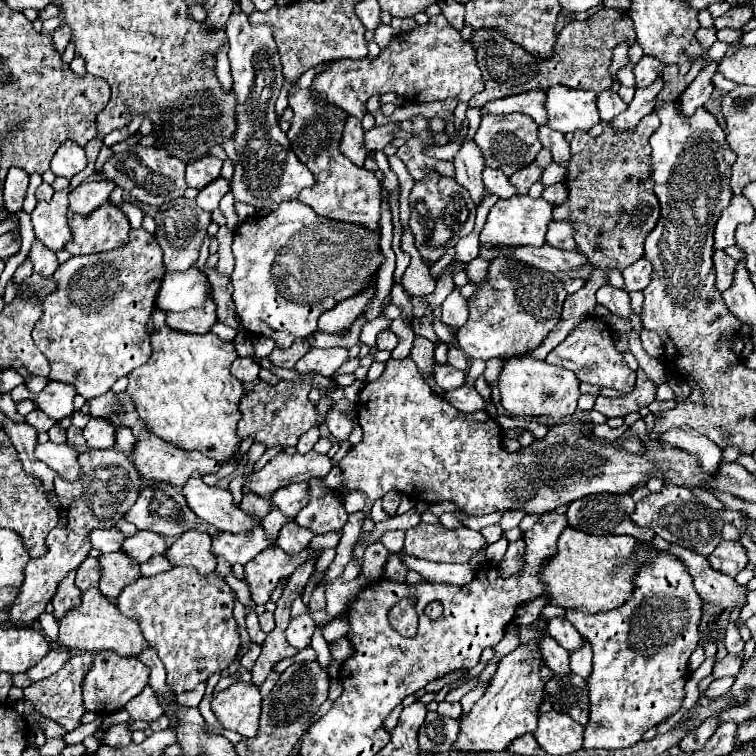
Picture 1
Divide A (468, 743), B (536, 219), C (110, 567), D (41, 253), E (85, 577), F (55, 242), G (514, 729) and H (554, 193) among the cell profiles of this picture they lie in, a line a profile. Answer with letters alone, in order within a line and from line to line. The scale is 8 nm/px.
A G
B
C
D
E
F
H

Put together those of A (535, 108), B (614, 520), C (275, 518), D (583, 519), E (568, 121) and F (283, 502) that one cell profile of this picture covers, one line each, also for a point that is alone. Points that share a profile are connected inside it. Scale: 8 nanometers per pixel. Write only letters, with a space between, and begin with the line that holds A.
A
B D
C
E
F

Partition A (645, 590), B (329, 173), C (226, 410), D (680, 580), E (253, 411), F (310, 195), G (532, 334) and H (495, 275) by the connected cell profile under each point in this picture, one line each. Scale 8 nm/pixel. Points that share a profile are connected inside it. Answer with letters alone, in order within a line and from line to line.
A D
B F
C
E
G H

